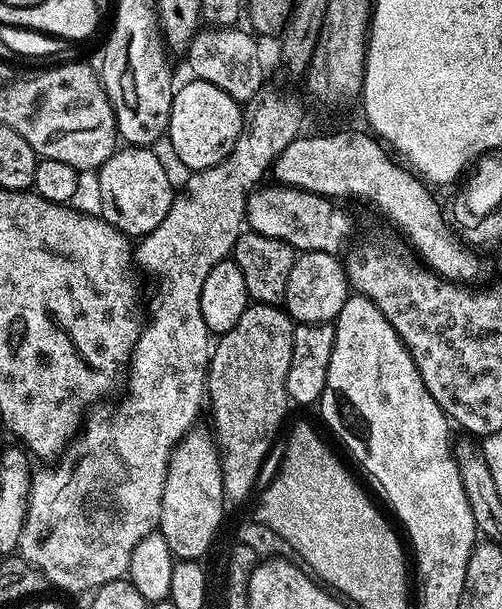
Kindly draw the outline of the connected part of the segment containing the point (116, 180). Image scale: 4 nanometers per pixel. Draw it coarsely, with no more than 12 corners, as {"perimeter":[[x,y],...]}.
{"perimeter":[[114,150],[95,176],[99,214],[143,237],[174,190],[155,150]]}

